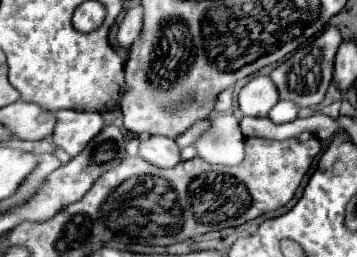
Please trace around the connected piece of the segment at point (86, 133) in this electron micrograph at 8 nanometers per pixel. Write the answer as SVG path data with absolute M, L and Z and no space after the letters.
M57 111L53 143L65 149L71 157L79 155L85 145L103 129L101 113L87 111Z

